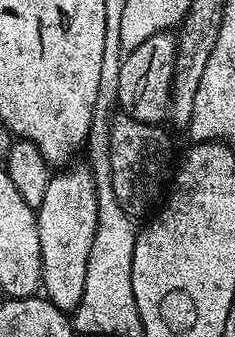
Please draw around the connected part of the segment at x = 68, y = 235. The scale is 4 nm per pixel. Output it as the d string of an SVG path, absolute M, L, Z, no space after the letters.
M88 164L76 165L53 173L46 196L36 211L38 244L42 252L42 290L48 293L45 294L47 301L65 312L75 311L82 300L82 288L86 288L86 264L98 228L98 196L92 168Z

